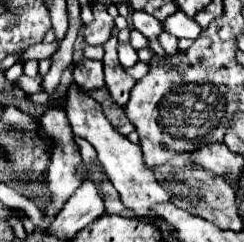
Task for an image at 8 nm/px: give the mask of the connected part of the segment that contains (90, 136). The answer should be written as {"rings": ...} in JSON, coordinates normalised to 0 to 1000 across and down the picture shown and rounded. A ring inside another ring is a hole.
{"rings":[[[311,347],[279,372],[270,479],[279,479],[279,496],[287,496],[287,521],[295,521],[303,562],[361,579],[361,587],[385,603],[385,620],[402,628],[402,661],[410,661],[426,711],[443,719],[451,752],[459,752],[467,777],[484,785],[500,843],[508,843],[525,868],[541,868],[557,901],[639,909],[648,893],[639,893],[639,876],[631,876],[623,860],[631,860],[639,843],[697,835],[705,810],[697,810],[697,793],[680,793],[680,785],[648,760],[648,744],[631,736],[631,702],[615,702],[615,694],[590,686],[574,603],[541,595],[525,570],[508,570],[508,562],[492,562],[484,545],[467,545],[459,512],[426,488],[418,446],[402,438],[402,421],[377,413],[369,397],[344,397]]]}

